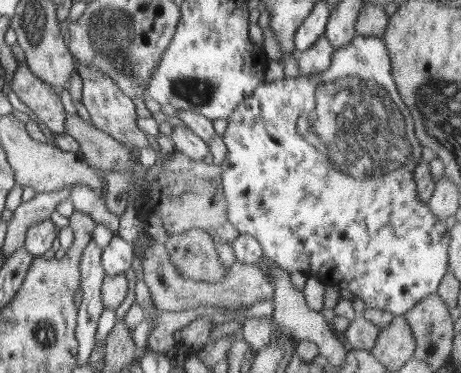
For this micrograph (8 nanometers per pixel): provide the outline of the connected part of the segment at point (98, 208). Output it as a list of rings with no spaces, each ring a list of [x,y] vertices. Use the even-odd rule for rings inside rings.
[[[84,184],[72,185],[67,200],[73,204],[75,210],[89,214],[91,220],[99,225],[111,229],[115,237],[119,236],[120,218],[111,214],[95,189],[91,189]]]

